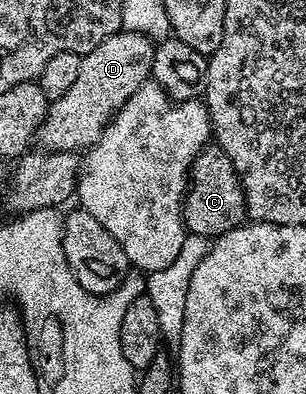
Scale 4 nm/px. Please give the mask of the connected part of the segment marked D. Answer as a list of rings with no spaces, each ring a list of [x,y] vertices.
[[[123,29],[83,55],[75,83],[47,108],[45,120],[36,136],[43,146],[41,148],[76,153],[92,147],[115,112],[140,85],[149,80],[154,49],[153,40],[146,35]]]

